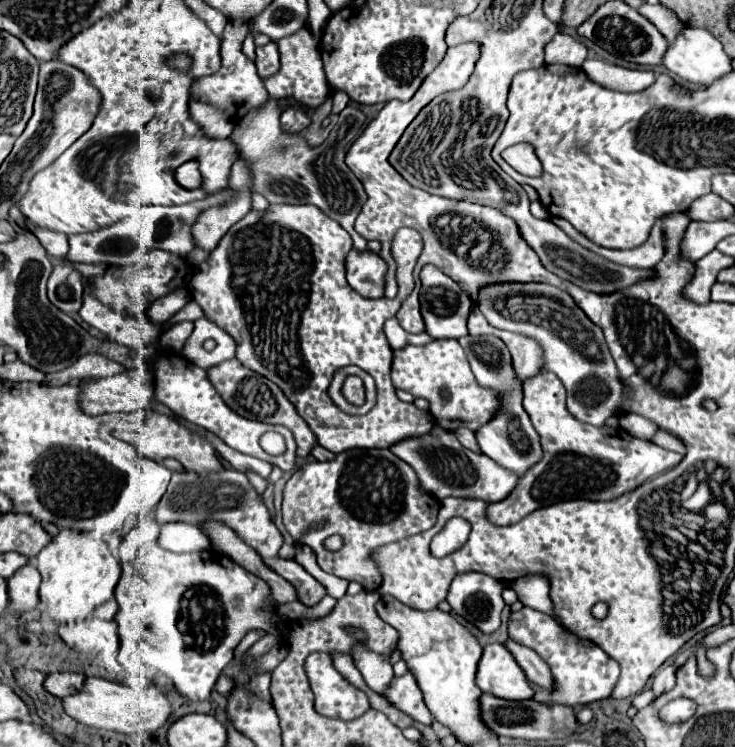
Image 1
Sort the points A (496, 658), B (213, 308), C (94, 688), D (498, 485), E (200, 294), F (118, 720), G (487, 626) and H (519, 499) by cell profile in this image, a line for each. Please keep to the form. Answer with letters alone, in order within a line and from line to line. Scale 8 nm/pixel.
A
B E
C F
D
G
H

